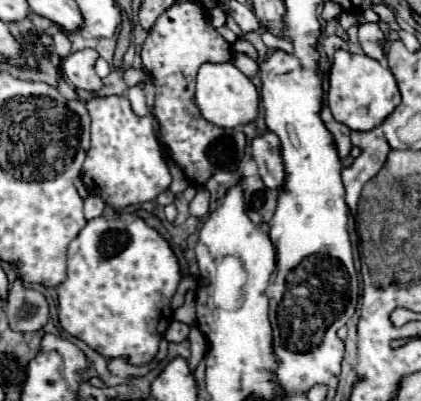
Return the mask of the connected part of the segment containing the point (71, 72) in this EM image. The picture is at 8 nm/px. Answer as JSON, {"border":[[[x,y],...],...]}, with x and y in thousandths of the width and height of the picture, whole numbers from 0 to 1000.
{"border":[[[221,120],[169,130],[150,155],[154,200],[183,224],[192,219],[192,224],[207,224],[207,229],[235,229],[245,204],[226,180],[230,145],[235,145],[235,135]]]}

